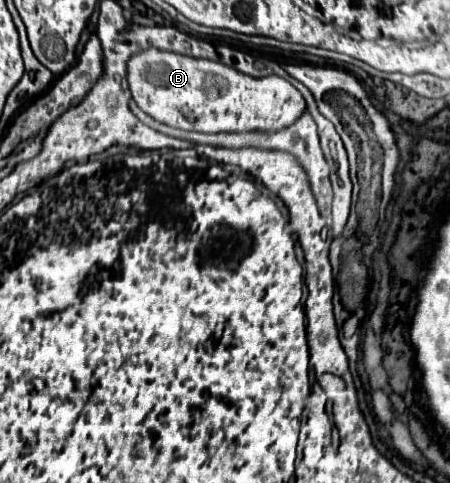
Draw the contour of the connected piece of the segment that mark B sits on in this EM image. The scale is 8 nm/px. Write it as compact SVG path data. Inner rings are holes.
M155 47L139 49L127 61L127 83L133 101L153 119L171 127L217 131L281 129L305 109L301 93L283 77L251 77L211 59L197 59Z

